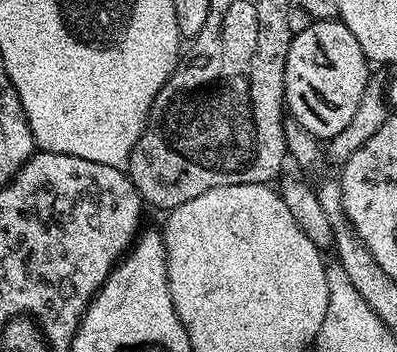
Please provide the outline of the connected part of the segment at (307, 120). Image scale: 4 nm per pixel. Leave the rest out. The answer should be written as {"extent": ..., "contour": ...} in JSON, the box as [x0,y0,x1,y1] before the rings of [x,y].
{"extent":[284,19,370,141],"contour":[[[317,19],[302,33],[293,35],[290,53],[286,57],[286,77],[284,78],[284,102],[289,116],[302,129],[309,131],[321,141],[333,139],[346,125],[350,125],[350,117],[358,110],[358,101],[362,101],[362,93],[370,78],[370,60],[364,56],[358,41],[354,41],[354,33],[346,29],[346,25],[335,19]]]}

